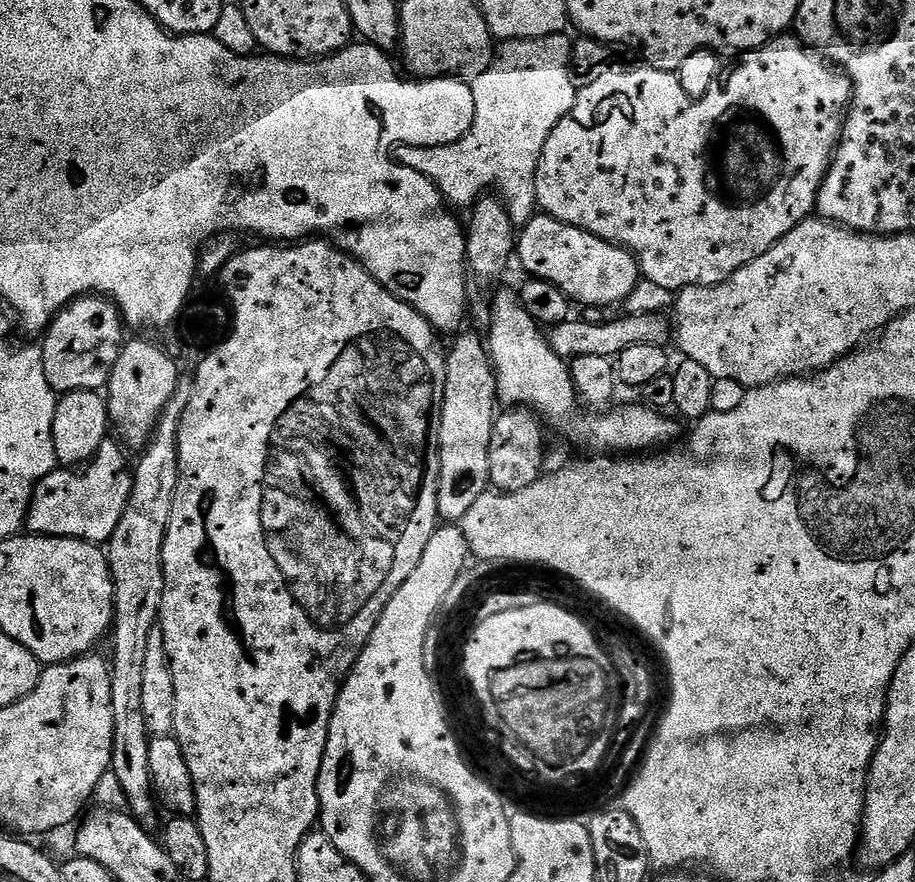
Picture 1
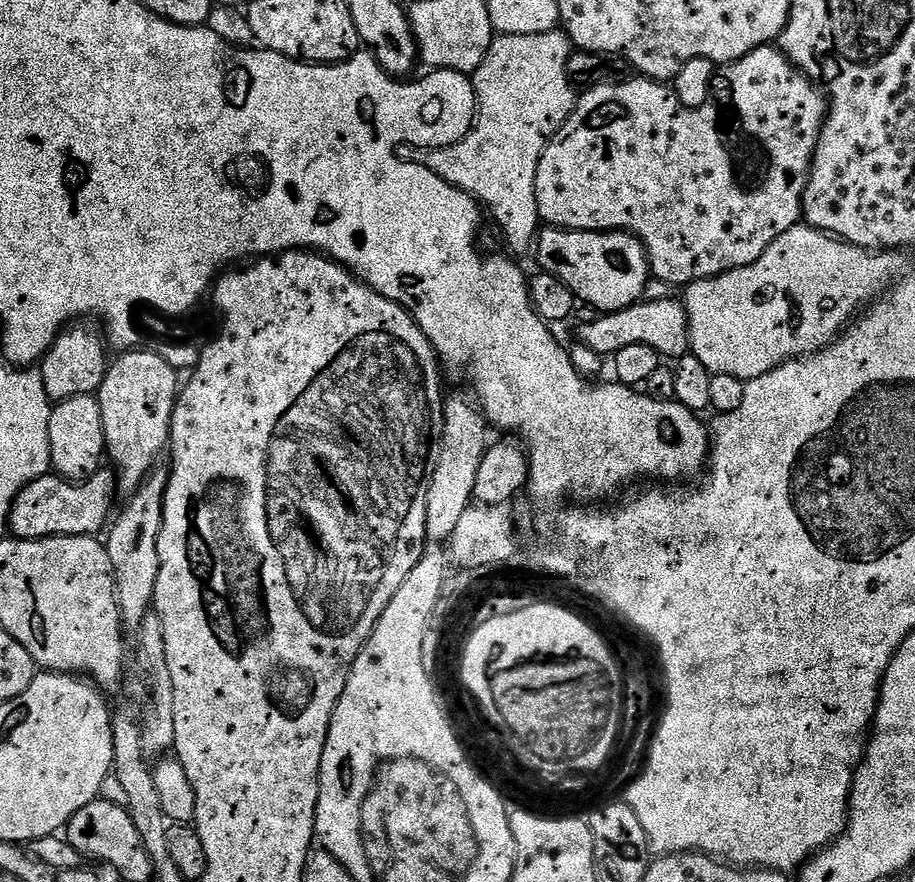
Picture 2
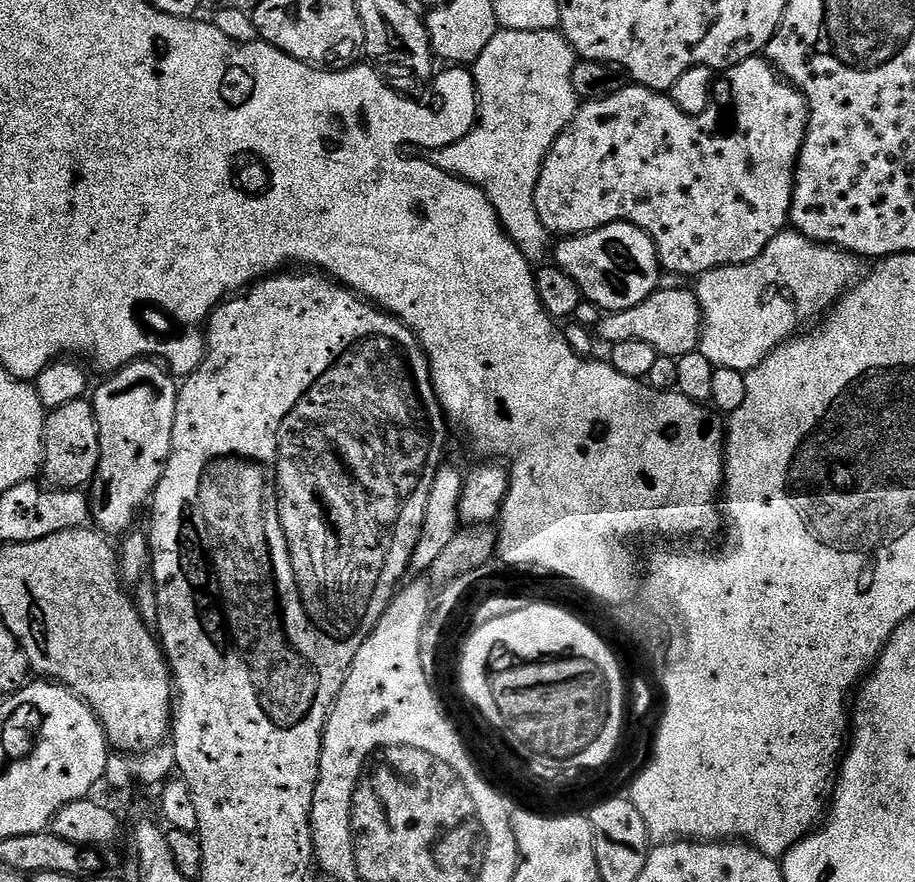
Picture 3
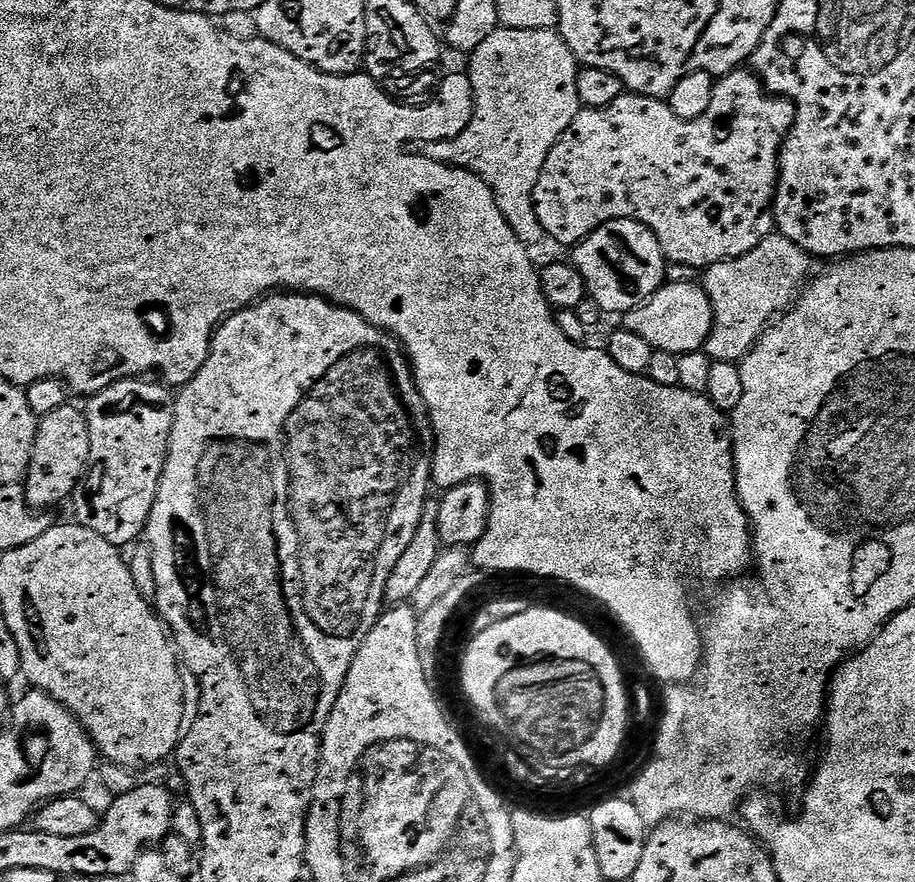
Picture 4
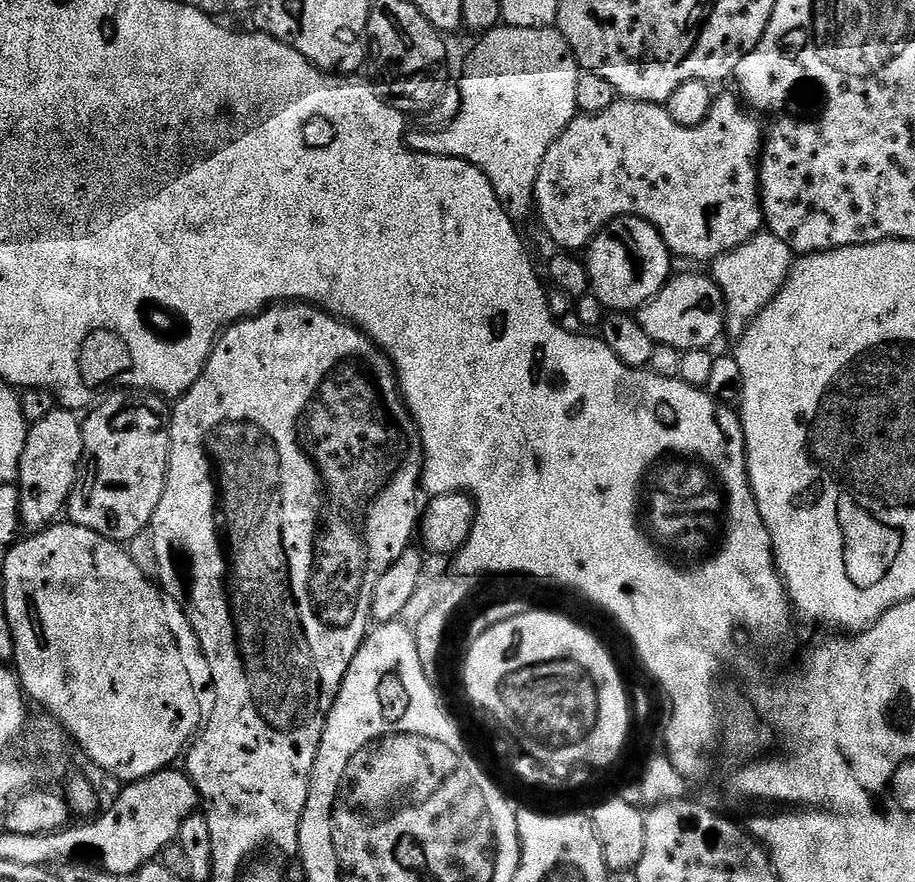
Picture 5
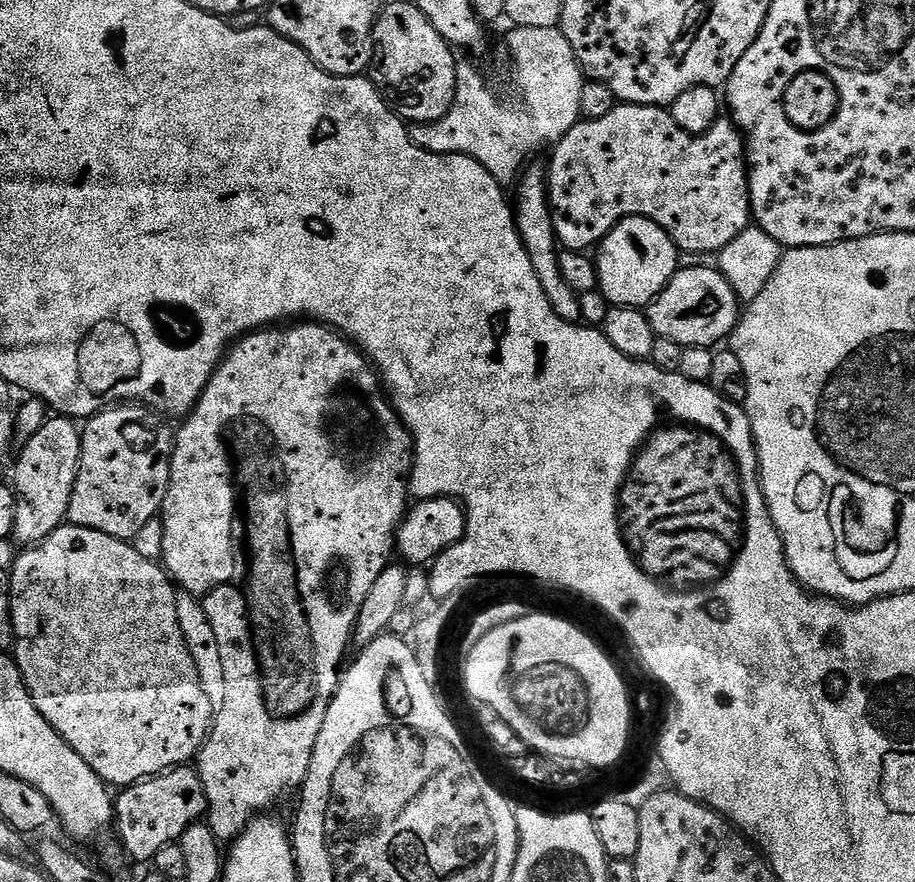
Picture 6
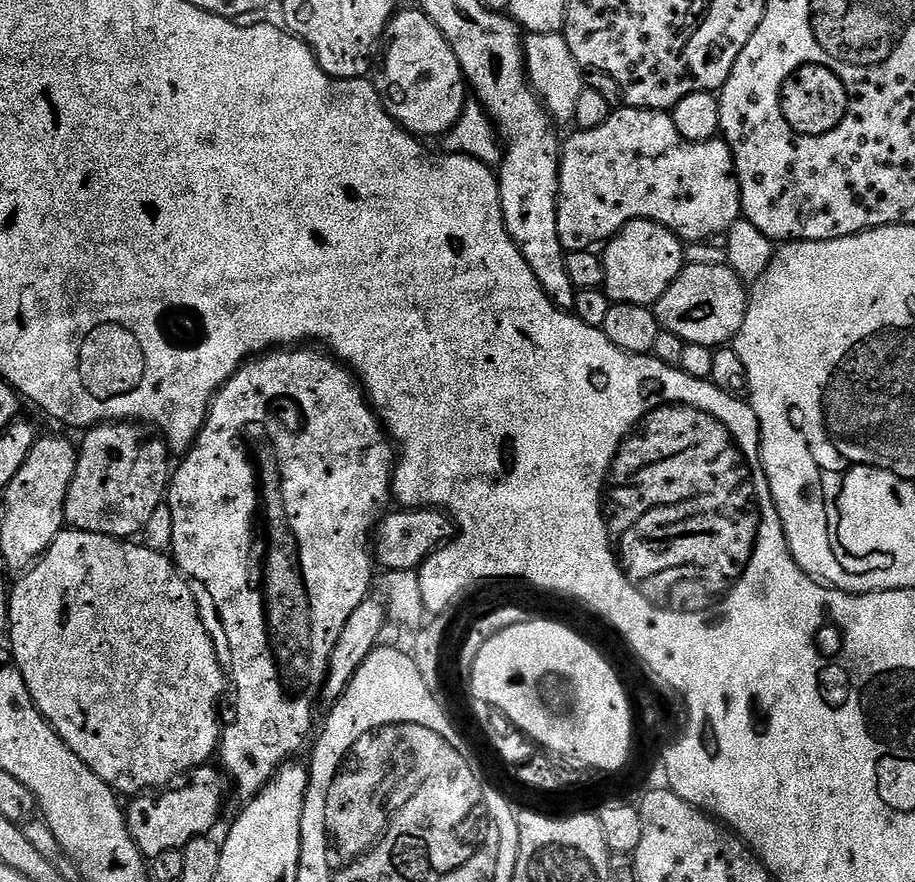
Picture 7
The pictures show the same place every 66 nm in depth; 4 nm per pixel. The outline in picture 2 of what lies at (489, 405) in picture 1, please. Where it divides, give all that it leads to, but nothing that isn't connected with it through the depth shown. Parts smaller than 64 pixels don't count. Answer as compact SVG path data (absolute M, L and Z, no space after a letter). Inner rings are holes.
M449 395L444 401L444 433L440 443L440 457L438 466L434 466L434 478L430 478L430 494L426 494L426 534L428 540L436 543L433 544L436 546L440 546L443 540L444 543L451 541L462 514L466 514L466 510L472 507L476 495L474 482L478 482L478 466L482 466L482 458L490 444L490 428L484 414L471 399L469 400L464 396Z

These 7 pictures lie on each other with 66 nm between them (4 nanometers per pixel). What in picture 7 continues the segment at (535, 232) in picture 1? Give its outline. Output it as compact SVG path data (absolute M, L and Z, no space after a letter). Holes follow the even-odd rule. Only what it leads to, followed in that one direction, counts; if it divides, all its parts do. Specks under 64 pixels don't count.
M631 220L622 231L607 241L606 247L603 249L605 252L602 252L602 259L606 270L603 291L607 293L612 302L617 304L655 306L658 298L662 298L662 294L666 294L666 290L684 269L686 257L684 257L683 247L685 248L685 245L680 237L675 236L669 228L663 228L661 224L656 224L653 220Z

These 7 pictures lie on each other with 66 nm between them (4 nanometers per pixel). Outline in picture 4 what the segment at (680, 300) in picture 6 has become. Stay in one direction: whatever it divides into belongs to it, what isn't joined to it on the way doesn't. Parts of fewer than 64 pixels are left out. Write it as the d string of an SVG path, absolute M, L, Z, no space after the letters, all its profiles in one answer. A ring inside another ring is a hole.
M676 280L673 284L668 282L661 286L635 312L623 313L622 326L646 338L655 351L681 356L703 349L715 317L712 302L703 286L699 283L691 284L688 280Z

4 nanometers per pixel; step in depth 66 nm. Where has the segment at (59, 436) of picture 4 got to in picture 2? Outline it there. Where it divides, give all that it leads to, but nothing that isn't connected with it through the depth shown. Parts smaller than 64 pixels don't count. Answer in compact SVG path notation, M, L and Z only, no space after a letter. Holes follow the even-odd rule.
M91 395L79 396L78 398L66 398L65 400L59 401L59 403L53 407L52 413L50 414L50 458L52 459L52 468L54 469L55 475L63 476L65 480L83 482L90 479L95 472L101 471L102 464L100 464L100 459L103 461L105 456L104 431L102 430L102 406L100 405L99 399L97 399L95 395Z

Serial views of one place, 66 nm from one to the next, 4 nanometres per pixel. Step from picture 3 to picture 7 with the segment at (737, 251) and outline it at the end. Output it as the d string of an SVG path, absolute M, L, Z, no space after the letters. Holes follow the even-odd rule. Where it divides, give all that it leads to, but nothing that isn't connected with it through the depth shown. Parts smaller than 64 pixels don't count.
M617 107L606 122L597 128L585 128L573 131L569 140L565 139L560 154L560 189L558 190L558 238L562 242L565 253L578 250L592 250L612 239L616 233L622 231L631 220L653 220L663 228L669 228L681 241L708 240L711 236L723 237L734 226L736 220L741 219L740 183L736 177L736 163L732 157L730 146L722 138L707 140L706 142L690 142L678 134L678 126L674 126L668 112L655 112L649 108L621 108Z

